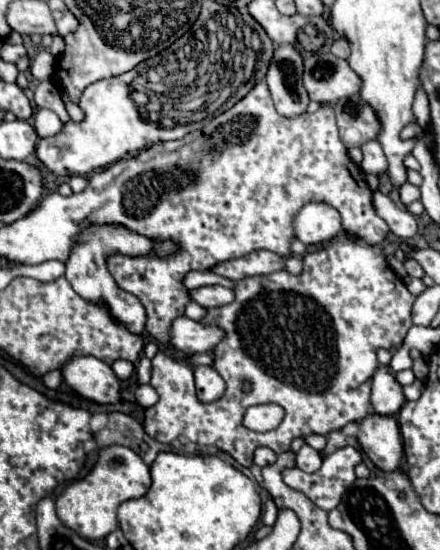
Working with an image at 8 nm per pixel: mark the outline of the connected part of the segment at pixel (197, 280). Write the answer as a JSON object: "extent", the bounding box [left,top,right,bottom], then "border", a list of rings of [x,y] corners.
{"extent":[183,271,235,289],"border":[[[189,271],[189,273],[183,277],[183,285],[185,285],[187,289],[197,289],[197,287],[203,287],[203,285],[233,287],[235,283],[229,281],[229,279],[223,279],[223,277],[215,275],[213,271]]]}

